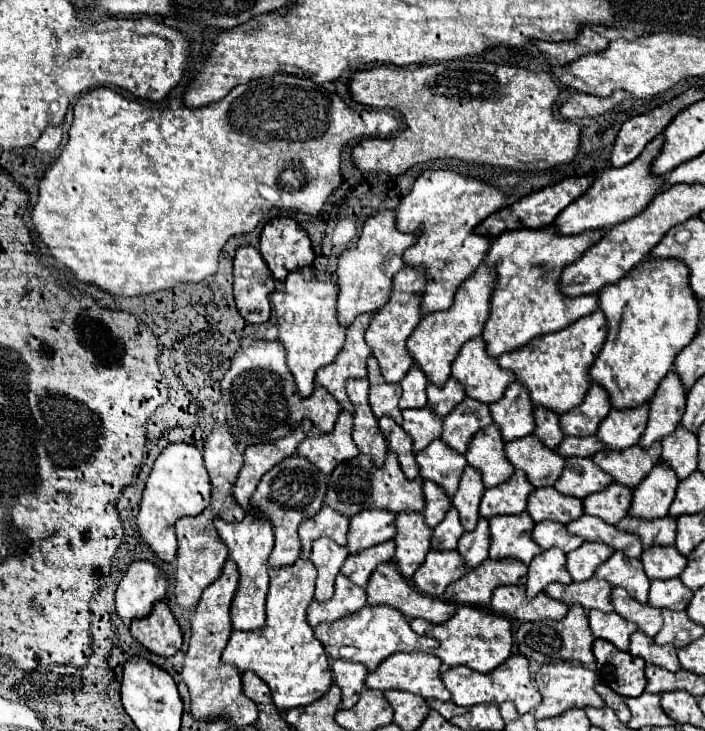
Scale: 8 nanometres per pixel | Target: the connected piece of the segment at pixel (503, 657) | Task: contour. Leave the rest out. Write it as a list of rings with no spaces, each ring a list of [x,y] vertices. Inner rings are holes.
[[[461,605],[449,621],[439,623],[439,625],[433,625],[423,619],[413,619],[411,629],[419,635],[437,639],[439,647],[435,649],[435,655],[449,667],[465,665],[465,667],[471,667],[471,669],[483,671],[483,673],[489,673],[489,671],[497,669],[503,661],[507,661],[509,659],[509,641],[513,645],[513,639],[509,635],[511,623],[505,617],[483,611],[483,609],[471,609],[467,605]]]

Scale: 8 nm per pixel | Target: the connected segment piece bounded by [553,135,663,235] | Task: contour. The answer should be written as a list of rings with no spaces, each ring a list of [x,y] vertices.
[[[659,135],[629,165],[619,167],[619,169],[605,169],[579,199],[575,199],[569,207],[565,207],[557,215],[557,219],[553,223],[555,231],[563,233],[563,235],[575,235],[575,233],[585,233],[585,231],[611,229],[615,223],[627,221],[635,213],[643,211],[647,207],[647,203],[657,195],[657,189],[663,183],[663,177],[653,177],[649,171],[651,161],[659,153],[661,145],[663,145],[663,137]]]

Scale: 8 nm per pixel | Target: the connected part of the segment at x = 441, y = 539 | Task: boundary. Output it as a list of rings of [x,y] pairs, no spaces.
[[[451,507],[445,513],[445,519],[433,529],[431,547],[439,549],[439,551],[453,551],[453,549],[457,549],[457,541],[461,535],[463,535],[463,527],[459,523],[457,509]]]

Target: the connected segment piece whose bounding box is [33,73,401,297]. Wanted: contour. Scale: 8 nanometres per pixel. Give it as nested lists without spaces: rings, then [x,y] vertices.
[[[275,73],[271,77],[261,77],[261,79],[251,79],[245,85],[233,87],[227,97],[223,97],[219,103],[209,103],[199,109],[189,109],[181,107],[177,111],[173,109],[151,109],[141,105],[139,101],[131,101],[117,93],[111,87],[97,87],[89,93],[85,93],[77,103],[75,103],[75,119],[69,129],[69,143],[61,151],[59,159],[49,167],[45,177],[39,183],[39,201],[33,209],[33,223],[43,239],[43,243],[49,247],[51,255],[71,269],[75,277],[83,283],[93,283],[113,295],[143,295],[143,293],[153,293],[161,289],[173,289],[177,283],[187,283],[187,281],[203,281],[209,275],[217,271],[217,259],[221,253],[221,247],[227,243],[229,237],[239,235],[239,233],[249,233],[257,227],[257,223],[271,211],[271,209],[281,209],[281,211],[301,211],[307,215],[317,215],[325,201],[331,197],[331,193],[339,187],[341,175],[341,149],[357,137],[387,137],[395,131],[401,129],[401,119],[387,111],[379,109],[351,109],[345,105],[345,101],[333,93],[327,91],[321,85],[315,85],[307,77],[299,75],[285,75],[285,73]]]

